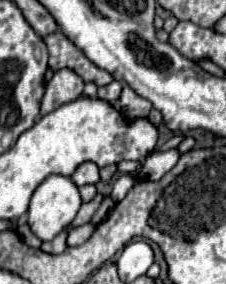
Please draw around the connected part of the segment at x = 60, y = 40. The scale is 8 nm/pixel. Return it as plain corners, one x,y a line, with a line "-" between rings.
54,32
42,38
44,44
48,46
48,68
58,72
60,68
70,68
74,70
84,82
94,82
96,86
106,86
112,82
112,76
108,76
108,72
96,68
90,60
84,58
84,54
62,34
62,32

